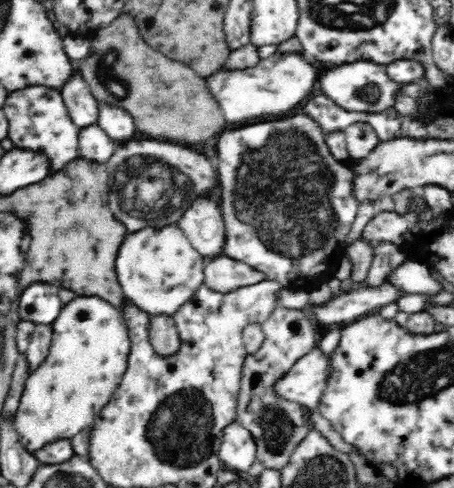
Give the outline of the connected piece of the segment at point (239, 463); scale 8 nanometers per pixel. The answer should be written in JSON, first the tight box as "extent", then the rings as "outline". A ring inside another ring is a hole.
{"extent":[219,420,256,472],"outline":[[[238,420],[230,422],[222,430],[219,457],[235,472],[246,472],[256,461],[256,443],[251,433]]]}

